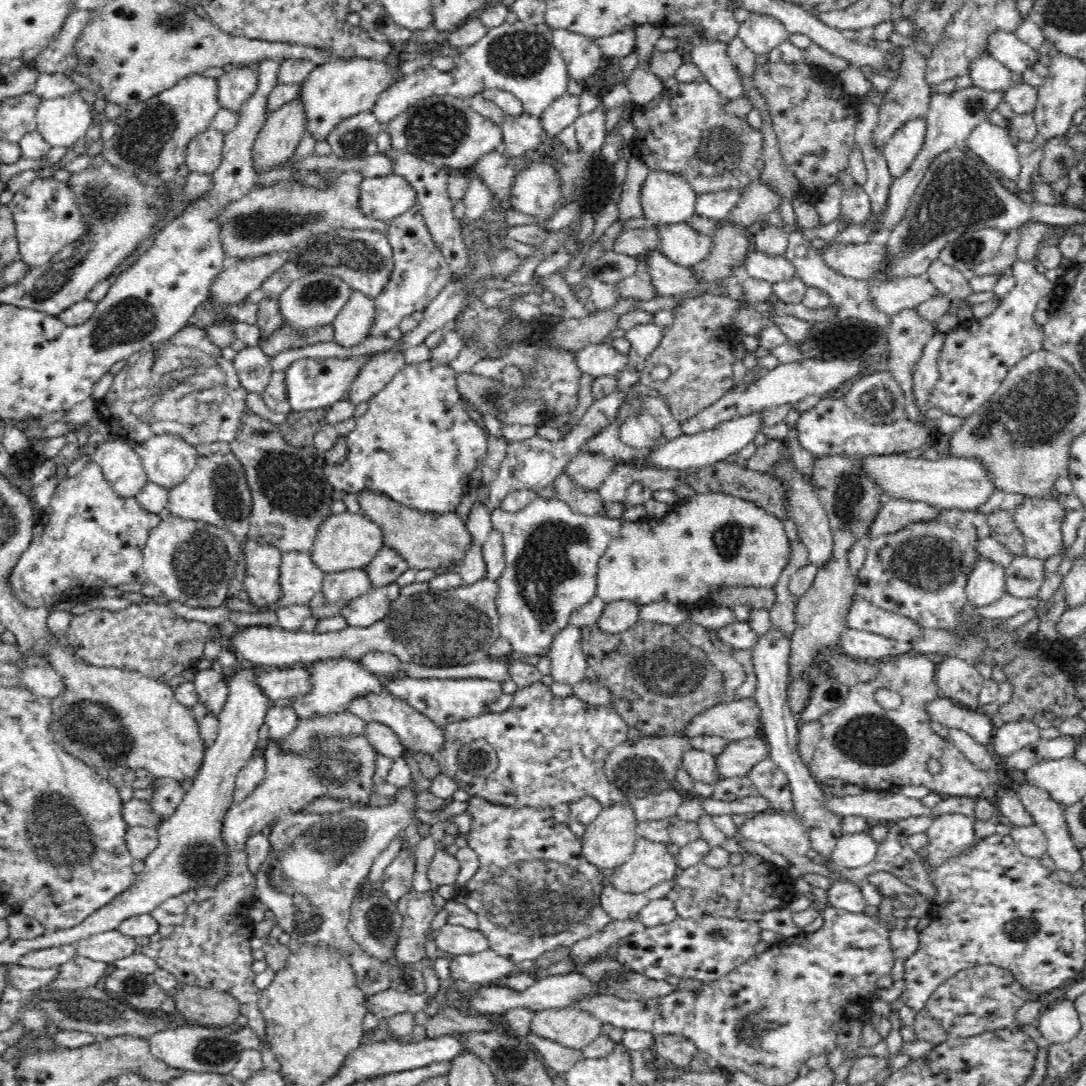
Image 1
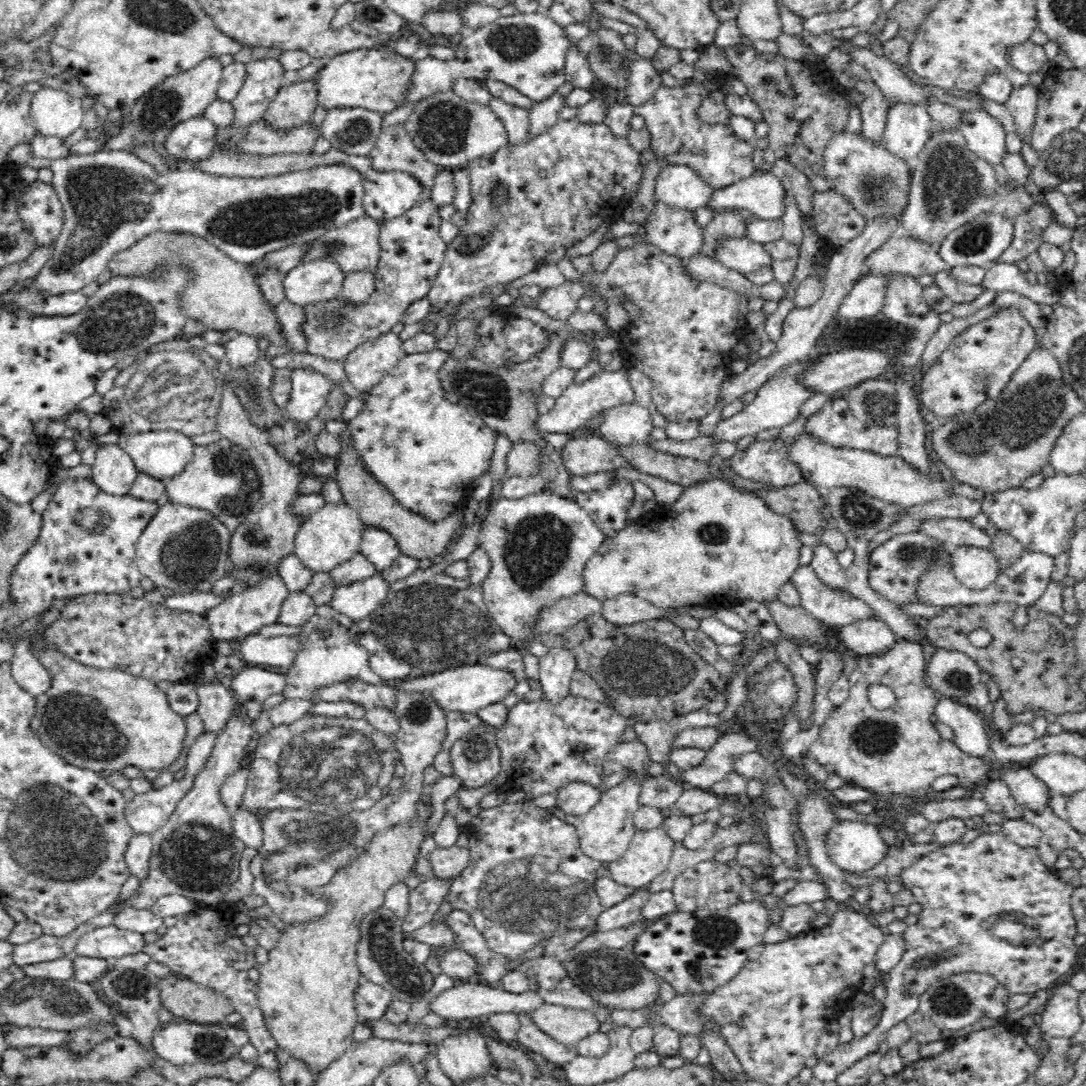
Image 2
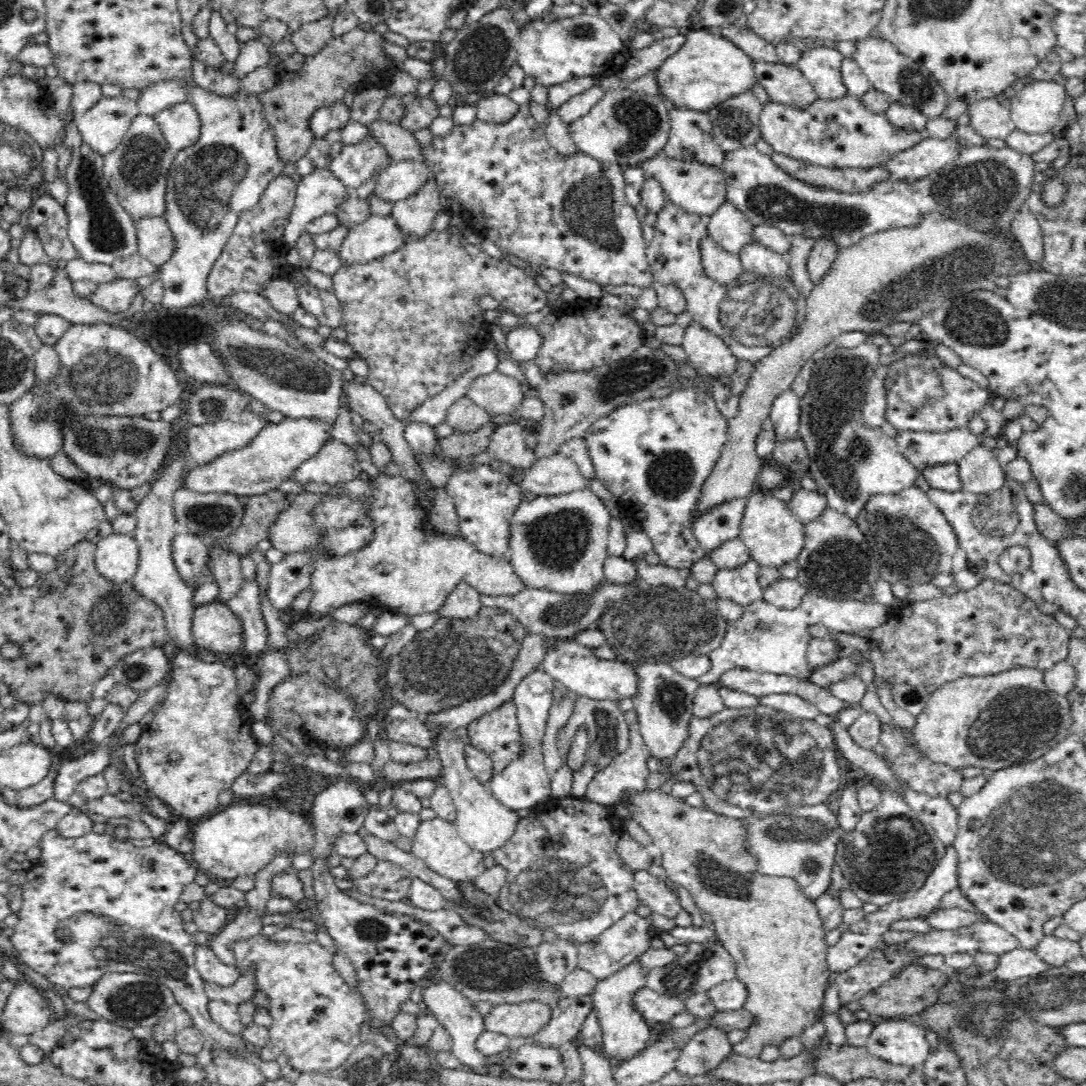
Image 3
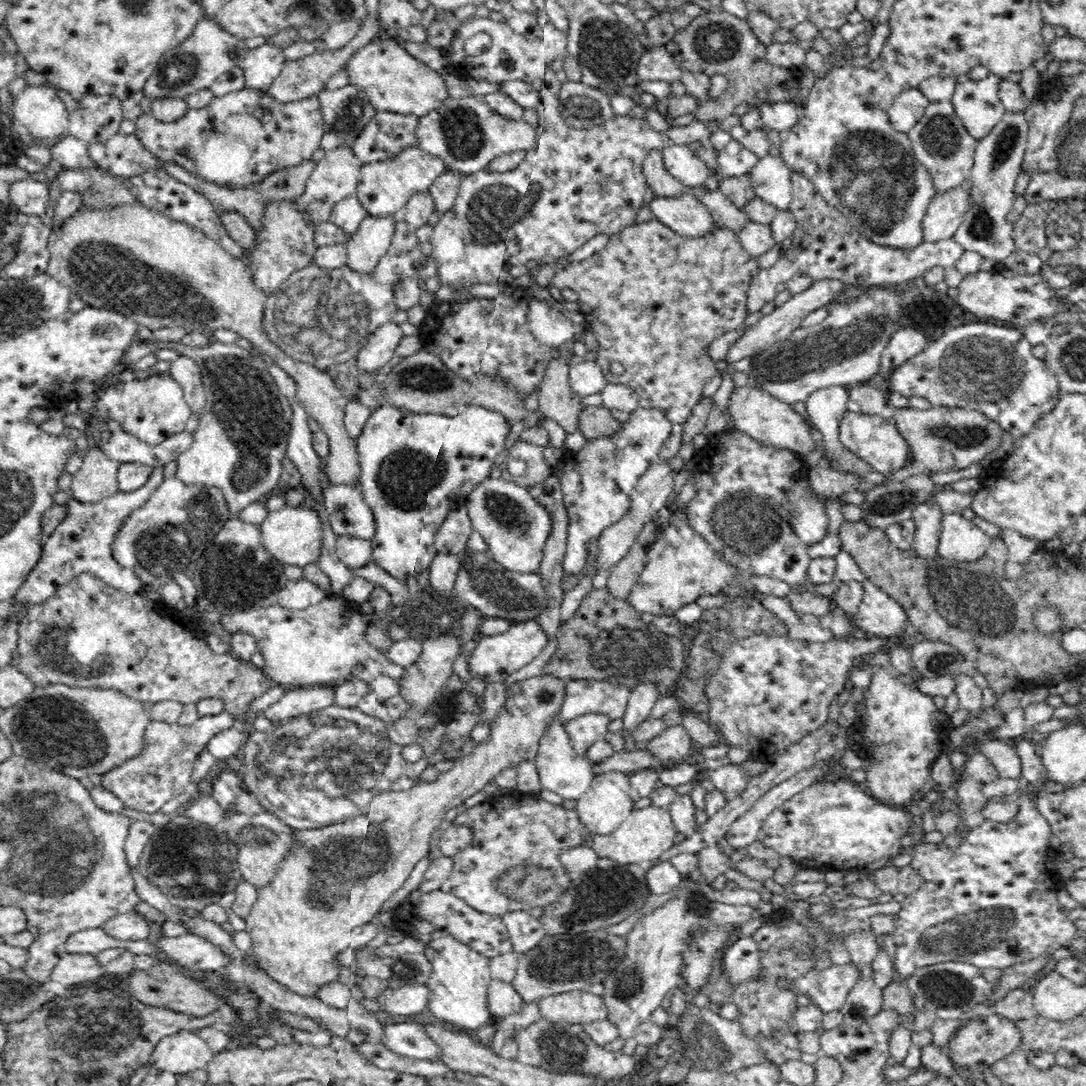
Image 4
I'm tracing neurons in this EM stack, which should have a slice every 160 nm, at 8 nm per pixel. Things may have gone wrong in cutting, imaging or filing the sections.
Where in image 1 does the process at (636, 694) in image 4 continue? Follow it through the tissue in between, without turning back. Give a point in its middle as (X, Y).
(609, 843)

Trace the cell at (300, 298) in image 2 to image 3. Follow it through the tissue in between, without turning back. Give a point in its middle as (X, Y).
(757, 260)

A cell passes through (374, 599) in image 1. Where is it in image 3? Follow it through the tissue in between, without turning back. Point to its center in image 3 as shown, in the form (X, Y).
(739, 586)

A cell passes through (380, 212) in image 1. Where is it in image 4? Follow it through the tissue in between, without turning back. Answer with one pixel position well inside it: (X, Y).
(384, 187)

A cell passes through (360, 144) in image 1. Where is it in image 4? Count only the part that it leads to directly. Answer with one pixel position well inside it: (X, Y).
(346, 111)

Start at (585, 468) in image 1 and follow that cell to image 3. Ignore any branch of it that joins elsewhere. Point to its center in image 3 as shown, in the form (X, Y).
(507, 444)

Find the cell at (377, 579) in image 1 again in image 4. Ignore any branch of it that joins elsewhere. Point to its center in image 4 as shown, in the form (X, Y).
(350, 515)

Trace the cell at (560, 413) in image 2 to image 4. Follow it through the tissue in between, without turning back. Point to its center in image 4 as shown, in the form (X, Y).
(586, 379)

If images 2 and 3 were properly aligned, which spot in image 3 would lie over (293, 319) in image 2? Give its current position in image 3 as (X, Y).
(792, 319)

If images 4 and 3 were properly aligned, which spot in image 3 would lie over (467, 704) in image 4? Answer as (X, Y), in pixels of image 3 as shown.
(620, 712)

